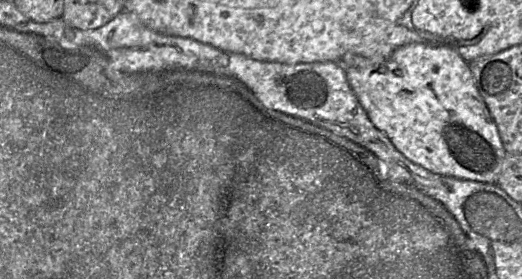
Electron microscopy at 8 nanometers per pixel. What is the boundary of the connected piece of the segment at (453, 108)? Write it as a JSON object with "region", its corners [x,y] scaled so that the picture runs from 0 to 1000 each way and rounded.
{"region":[[[785,154],[761,172],[738,215],[709,215],[684,197],[669,197],[648,222],[655,229],[665,290],[711,437],[747,498],[757,530],[774,563],[833,624],[952,659],[969,563],[969,541],[962,516],[952,452],[908,297],[898,226],[891,219],[872,176],[852,161]]]}

